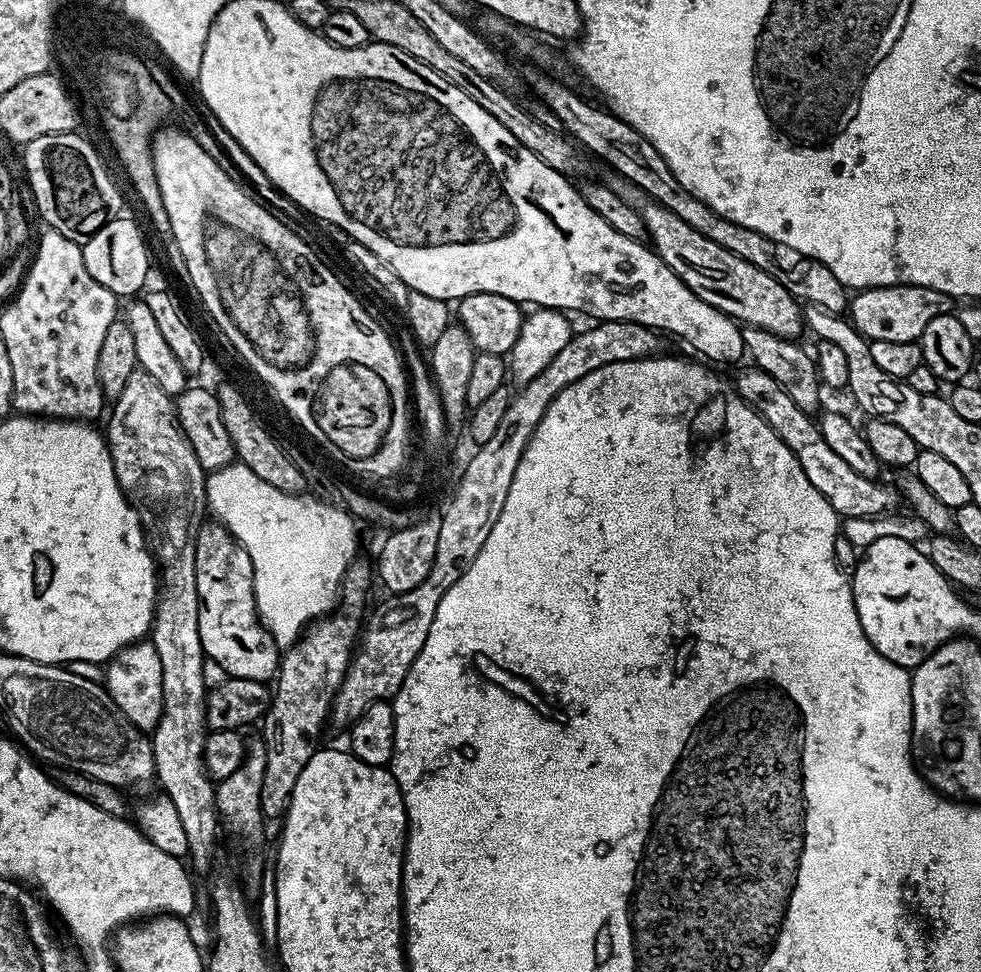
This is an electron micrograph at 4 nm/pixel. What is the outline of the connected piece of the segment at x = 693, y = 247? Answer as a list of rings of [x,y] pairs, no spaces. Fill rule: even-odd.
[[[613,175],[611,179],[607,181],[608,188],[614,190],[623,201],[639,209],[645,235],[649,238],[653,251],[698,298],[737,323],[768,330],[779,337],[795,340],[800,338],[799,335],[804,331],[803,309],[780,282],[759,270],[753,263],[746,262],[716,242],[711,242],[656,201],[647,200],[645,193],[625,178]]]

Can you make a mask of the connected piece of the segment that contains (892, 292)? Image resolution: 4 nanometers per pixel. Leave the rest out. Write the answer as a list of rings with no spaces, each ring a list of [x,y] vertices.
[[[900,284],[897,287],[868,288],[857,291],[849,301],[848,316],[850,322],[868,340],[886,342],[919,341],[923,330],[932,318],[938,314],[953,313],[955,297],[942,294],[929,287]]]

